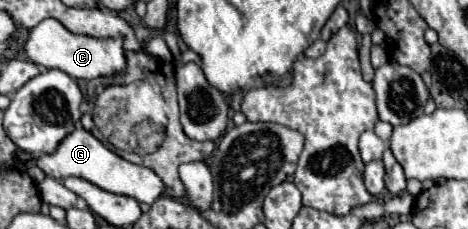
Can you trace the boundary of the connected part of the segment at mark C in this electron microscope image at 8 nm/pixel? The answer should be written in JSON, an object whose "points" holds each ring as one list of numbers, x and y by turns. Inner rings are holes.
{"points":[[47,18,31,30,29,40,25,42,25,52,35,64,43,64,45,68,59,68,77,80,115,76,123,74,127,68,123,38,93,38,85,34,73,34,55,18]]}

